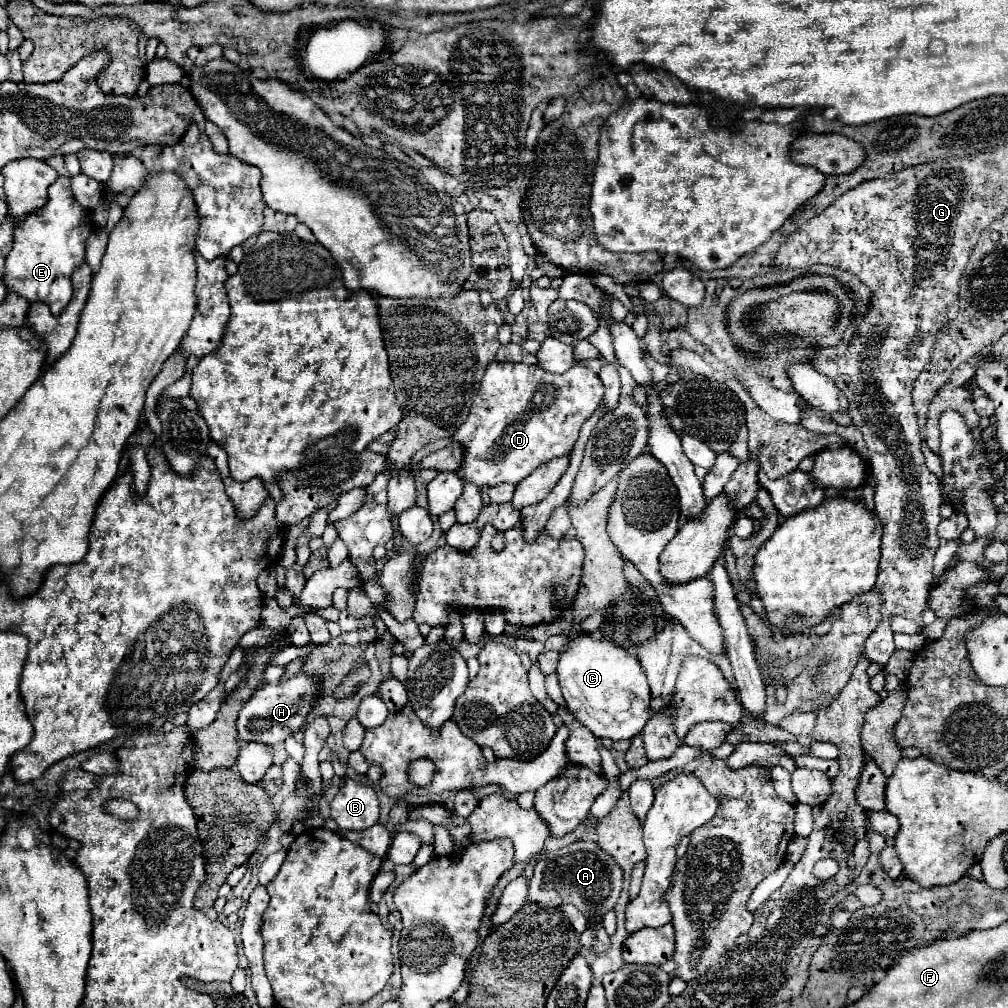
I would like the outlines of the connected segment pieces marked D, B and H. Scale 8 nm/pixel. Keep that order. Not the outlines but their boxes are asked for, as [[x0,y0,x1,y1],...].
[[452,361,604,489],[330,779,380,831],[236,671,318,745]]

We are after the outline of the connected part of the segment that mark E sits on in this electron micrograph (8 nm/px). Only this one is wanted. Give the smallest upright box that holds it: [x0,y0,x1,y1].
[2,177,94,317]

